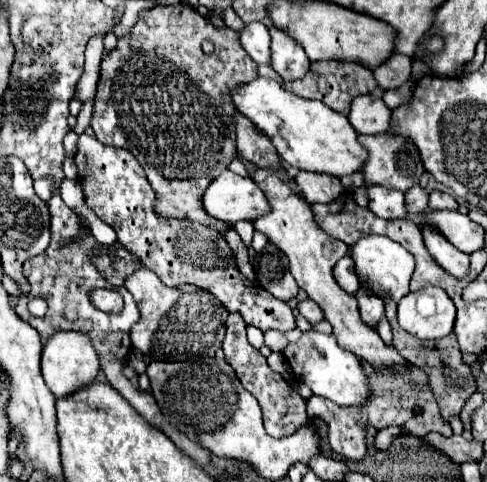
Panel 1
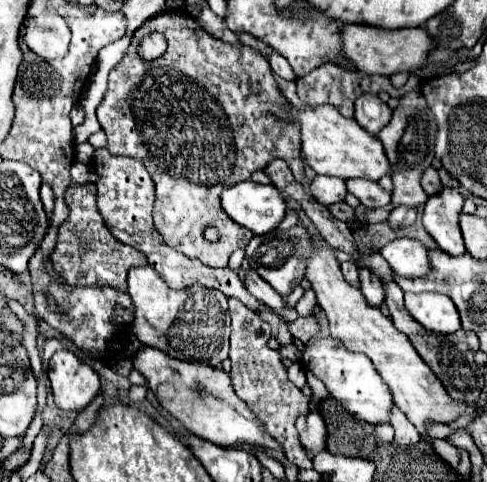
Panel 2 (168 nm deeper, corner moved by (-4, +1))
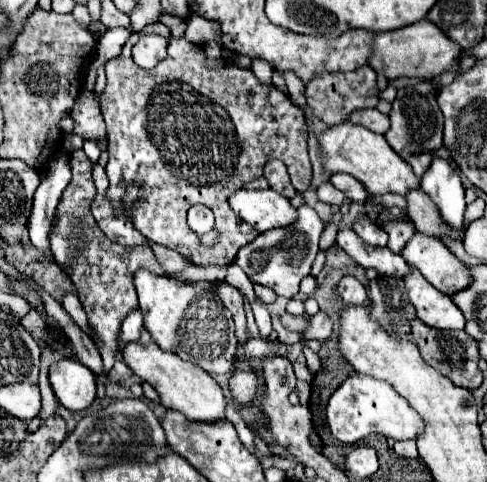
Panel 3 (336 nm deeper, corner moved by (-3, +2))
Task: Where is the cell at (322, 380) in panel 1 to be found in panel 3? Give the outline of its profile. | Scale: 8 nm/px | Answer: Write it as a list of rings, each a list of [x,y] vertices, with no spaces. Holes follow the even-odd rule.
[[[353,372],[329,398],[327,424],[331,428],[333,438],[337,438],[343,444],[353,444],[373,432],[393,440],[417,440],[419,432],[423,432],[423,420],[407,404],[407,400],[397,396],[397,392],[387,382],[363,376],[359,372]]]

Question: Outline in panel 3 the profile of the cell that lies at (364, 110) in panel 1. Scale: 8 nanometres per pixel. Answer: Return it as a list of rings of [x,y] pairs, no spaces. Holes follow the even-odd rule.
[[[367,108],[367,110],[357,110],[351,114],[349,118],[353,124],[359,124],[363,128],[369,128],[375,134],[385,134],[389,130],[389,118],[385,114],[381,114],[375,108]]]

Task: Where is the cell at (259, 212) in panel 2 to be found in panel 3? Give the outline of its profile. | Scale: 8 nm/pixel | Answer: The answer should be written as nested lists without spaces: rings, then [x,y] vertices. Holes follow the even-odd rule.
[[[271,188],[267,190],[239,190],[231,196],[231,208],[241,220],[247,220],[259,232],[283,228],[297,220],[297,210],[289,200]]]

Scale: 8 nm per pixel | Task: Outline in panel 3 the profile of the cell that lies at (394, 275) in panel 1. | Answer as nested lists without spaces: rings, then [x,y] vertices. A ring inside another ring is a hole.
[[[415,234],[401,254],[407,264],[415,266],[439,292],[447,296],[461,292],[471,282],[467,264],[453,256],[451,250],[437,238]]]

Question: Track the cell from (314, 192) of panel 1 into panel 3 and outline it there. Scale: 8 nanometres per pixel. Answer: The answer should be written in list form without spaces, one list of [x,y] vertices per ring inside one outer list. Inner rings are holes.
[[[329,182],[321,184],[319,190],[317,190],[317,194],[319,194],[319,200],[323,200],[327,204],[335,204],[335,206],[347,204],[347,196],[343,192],[339,192],[337,188],[333,188]]]

